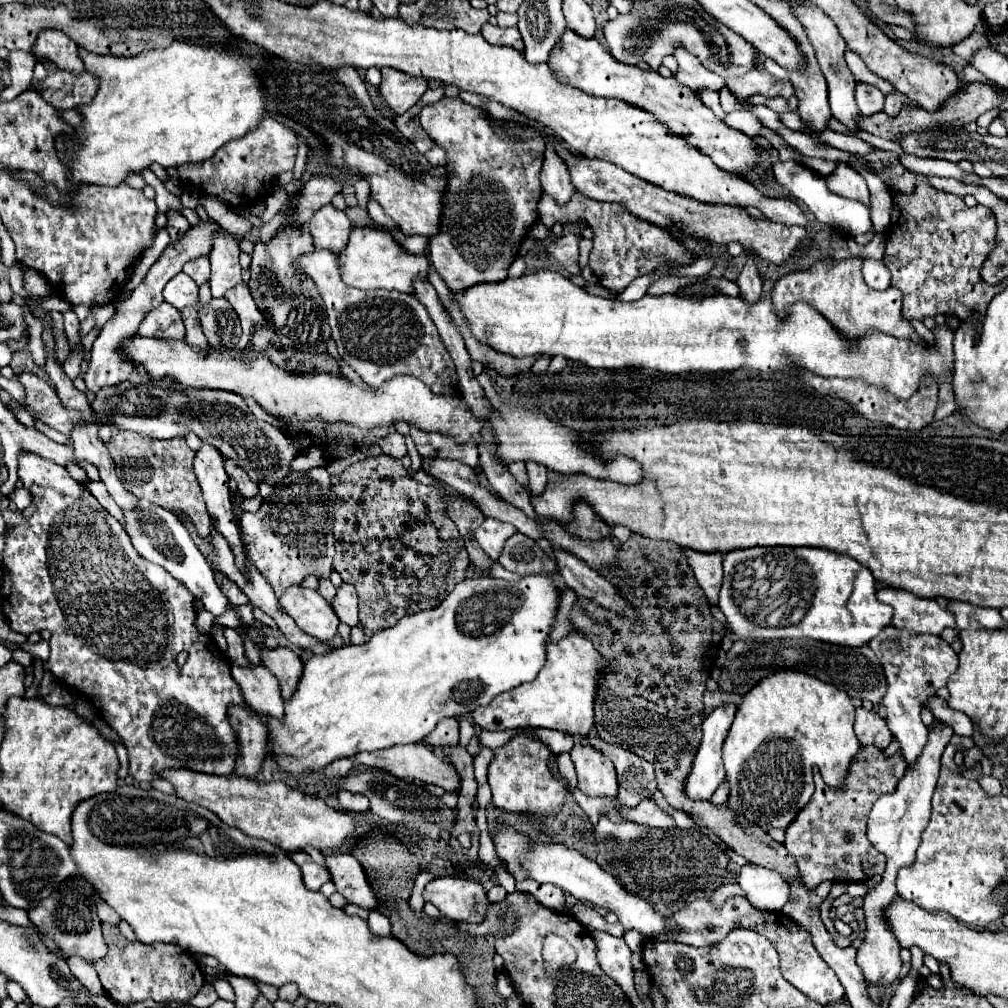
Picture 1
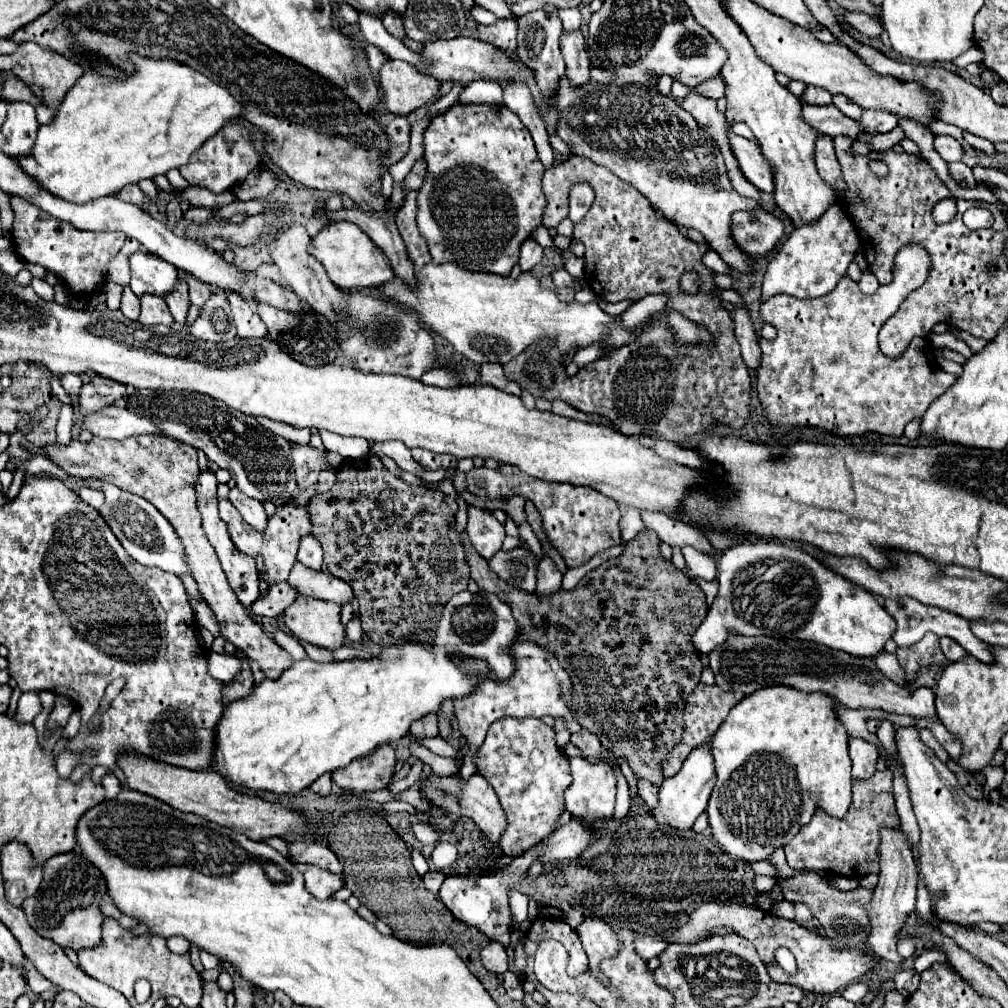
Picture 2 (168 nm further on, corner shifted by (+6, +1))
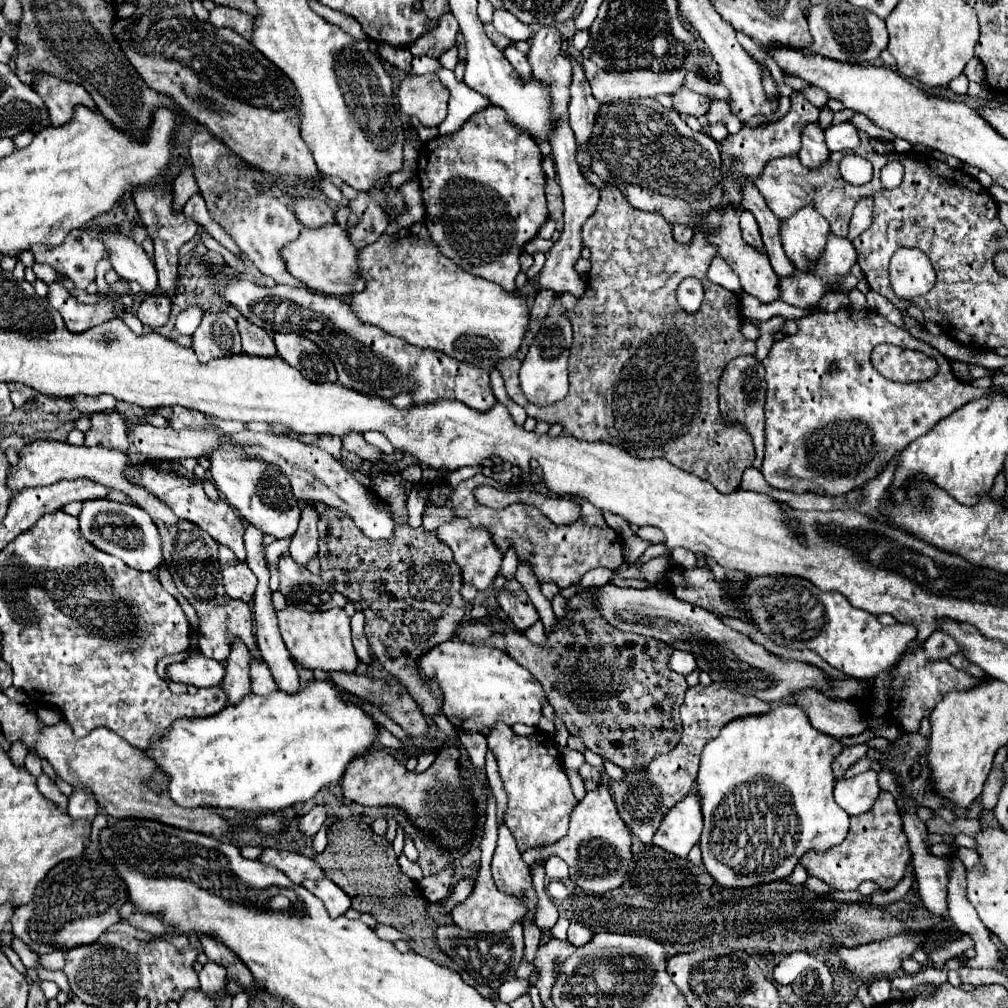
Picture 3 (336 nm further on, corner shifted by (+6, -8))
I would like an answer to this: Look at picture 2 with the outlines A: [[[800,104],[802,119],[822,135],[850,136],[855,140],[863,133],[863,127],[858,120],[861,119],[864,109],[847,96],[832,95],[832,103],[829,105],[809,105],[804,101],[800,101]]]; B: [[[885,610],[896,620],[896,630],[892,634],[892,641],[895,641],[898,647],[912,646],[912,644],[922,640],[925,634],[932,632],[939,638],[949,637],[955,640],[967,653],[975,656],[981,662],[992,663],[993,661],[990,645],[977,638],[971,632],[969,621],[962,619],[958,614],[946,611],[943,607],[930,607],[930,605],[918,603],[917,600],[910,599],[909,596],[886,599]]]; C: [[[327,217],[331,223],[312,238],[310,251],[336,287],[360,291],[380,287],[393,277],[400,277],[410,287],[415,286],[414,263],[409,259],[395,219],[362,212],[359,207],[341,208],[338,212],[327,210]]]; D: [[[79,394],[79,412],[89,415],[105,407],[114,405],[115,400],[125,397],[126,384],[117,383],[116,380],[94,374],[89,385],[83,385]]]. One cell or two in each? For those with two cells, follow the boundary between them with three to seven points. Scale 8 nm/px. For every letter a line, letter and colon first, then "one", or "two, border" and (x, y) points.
A: two, border (831, 103), (847, 116), (857, 121)
B: one
C: two, border (331, 221), (352, 221), (384, 253), (390, 263), (394, 276)
D: one

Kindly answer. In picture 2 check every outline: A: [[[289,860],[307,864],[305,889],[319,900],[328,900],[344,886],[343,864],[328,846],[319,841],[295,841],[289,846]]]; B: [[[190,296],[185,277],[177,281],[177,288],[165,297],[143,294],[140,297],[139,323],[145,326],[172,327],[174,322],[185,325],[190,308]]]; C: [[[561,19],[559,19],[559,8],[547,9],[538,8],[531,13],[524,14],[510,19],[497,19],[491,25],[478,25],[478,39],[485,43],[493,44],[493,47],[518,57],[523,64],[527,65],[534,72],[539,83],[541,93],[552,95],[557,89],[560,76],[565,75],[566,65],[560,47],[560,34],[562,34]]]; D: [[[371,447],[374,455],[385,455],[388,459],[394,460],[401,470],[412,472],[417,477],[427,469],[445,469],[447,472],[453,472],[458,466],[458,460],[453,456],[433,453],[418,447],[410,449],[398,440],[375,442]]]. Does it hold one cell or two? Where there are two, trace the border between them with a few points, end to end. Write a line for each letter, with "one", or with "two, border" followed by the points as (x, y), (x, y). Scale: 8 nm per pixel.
A: two, border (308, 865), (314, 864), (342, 878)
B: two, border (164, 297), (165, 305), (174, 321)
C: two, border (515, 18), (517, 29), (514, 55)
D: two, border (411, 449), (410, 454), (426, 469)

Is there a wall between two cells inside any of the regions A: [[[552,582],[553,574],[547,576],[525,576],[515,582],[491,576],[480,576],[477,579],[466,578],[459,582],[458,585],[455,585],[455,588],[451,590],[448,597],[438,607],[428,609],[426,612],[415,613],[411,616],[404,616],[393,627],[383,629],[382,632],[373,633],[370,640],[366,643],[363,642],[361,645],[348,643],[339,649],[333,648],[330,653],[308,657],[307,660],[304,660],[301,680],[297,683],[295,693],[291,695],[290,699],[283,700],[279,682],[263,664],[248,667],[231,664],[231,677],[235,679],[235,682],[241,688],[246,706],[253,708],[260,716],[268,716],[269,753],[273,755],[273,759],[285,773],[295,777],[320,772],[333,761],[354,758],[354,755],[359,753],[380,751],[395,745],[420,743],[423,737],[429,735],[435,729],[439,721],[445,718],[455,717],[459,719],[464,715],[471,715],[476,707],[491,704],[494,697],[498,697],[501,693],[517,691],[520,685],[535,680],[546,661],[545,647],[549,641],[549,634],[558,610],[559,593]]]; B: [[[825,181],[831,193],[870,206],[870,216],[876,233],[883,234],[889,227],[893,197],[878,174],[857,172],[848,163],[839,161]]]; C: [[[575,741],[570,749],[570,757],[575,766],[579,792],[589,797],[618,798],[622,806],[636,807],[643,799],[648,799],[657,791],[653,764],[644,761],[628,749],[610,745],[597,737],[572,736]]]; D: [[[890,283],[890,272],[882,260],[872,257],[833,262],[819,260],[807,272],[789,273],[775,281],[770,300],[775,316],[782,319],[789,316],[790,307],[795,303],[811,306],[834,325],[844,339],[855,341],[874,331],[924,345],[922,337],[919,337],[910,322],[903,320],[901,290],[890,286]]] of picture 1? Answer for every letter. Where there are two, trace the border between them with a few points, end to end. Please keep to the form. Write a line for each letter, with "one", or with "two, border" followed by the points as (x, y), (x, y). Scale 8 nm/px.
A: two, border (284, 700), (282, 717), (268, 716)
B: two, border (862, 173), (861, 175), (869, 193), (870, 205)
C: two, border (584, 738), (581, 741), (583, 744), (595, 748), (612, 763), (617, 780), (618, 797)
D: two, border (862, 258), (861, 271), (864, 282), (869, 287), (879, 290), (887, 288), (889, 285)

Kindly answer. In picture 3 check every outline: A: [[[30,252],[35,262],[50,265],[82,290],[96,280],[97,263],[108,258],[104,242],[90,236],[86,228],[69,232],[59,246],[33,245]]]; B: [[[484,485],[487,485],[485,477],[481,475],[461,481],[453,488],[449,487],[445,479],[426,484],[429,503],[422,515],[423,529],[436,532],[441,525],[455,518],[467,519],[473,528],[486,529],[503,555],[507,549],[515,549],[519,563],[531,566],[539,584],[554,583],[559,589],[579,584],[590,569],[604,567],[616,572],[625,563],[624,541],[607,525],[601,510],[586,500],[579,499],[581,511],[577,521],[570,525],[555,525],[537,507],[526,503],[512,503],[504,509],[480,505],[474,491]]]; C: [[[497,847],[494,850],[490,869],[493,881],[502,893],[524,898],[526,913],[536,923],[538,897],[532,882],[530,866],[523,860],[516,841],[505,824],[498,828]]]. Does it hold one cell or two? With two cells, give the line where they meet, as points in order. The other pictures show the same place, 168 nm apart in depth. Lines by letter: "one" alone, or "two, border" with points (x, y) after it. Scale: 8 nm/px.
A: one
B: two, border (428, 503), (446, 506), (455, 517)
C: one

